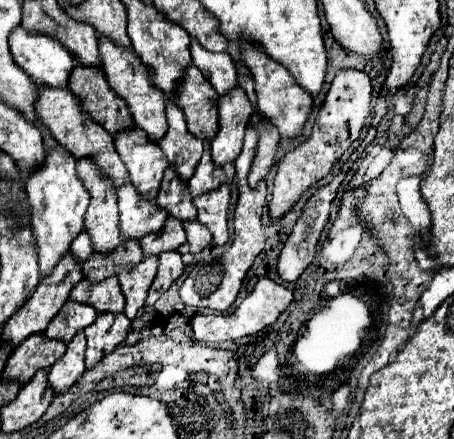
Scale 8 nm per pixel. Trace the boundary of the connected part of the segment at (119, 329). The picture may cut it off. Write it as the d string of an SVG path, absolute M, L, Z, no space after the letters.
M100 314L98 320L84 330L88 338L86 368L94 368L102 356L108 356L126 340L130 332L130 320L124 314Z

